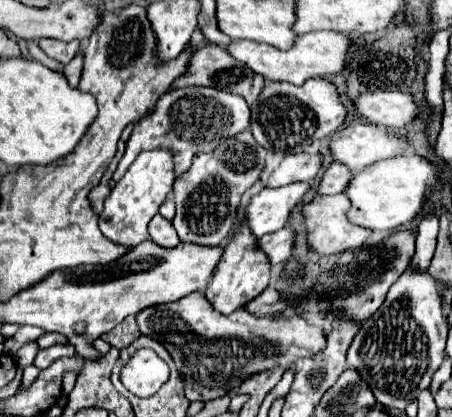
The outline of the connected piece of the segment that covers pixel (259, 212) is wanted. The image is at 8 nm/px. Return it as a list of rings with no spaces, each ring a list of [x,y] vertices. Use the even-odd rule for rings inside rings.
[[[306,182],[288,184],[282,188],[262,188],[244,208],[244,222],[248,224],[250,232],[260,238],[286,226],[290,210],[294,210],[306,190]]]

